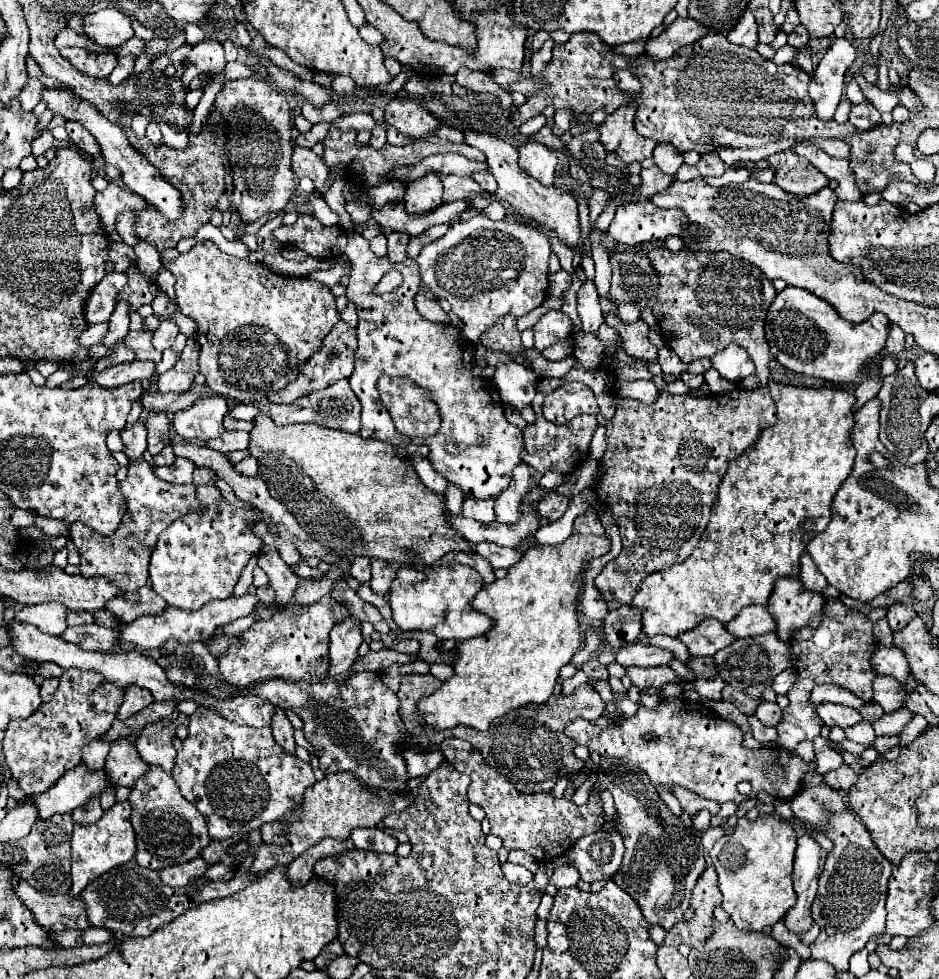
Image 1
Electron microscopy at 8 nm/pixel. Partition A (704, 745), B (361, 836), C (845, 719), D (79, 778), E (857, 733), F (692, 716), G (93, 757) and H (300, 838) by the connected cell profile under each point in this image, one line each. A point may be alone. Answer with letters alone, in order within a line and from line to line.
A F
B
C
D
E
G
H

